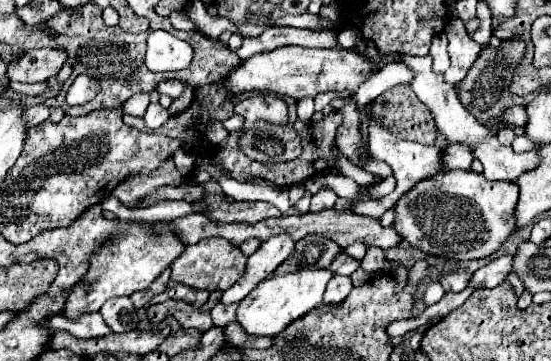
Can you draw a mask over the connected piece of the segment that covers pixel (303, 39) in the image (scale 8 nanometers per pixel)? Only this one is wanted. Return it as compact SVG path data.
M268 28L264 34L256 38L244 38L242 46L236 54L246 60L260 52L270 52L282 46L308 46L308 48L334 48L338 42L334 40L336 34L314 32L310 34L308 28Z

